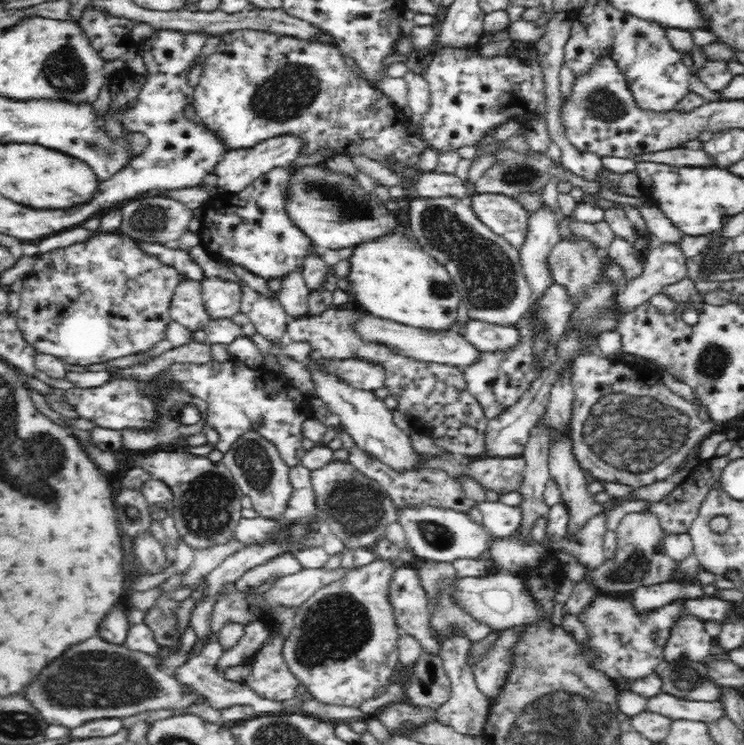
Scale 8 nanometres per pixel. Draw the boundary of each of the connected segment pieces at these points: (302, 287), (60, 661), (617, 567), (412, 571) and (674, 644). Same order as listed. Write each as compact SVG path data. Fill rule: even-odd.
M301 267L282 274L280 279L282 280L282 288L276 293L276 297L289 316L300 316L300 314L308 312L309 306L306 304L306 296L308 296L309 288Z
M100 636L86 638L74 646L68 646L60 656L56 656L48 666L44 666L32 682L28 682L22 688L22 694L26 700L38 710L40 716L48 724L62 724L69 728L74 728L78 724L84 724L94 718L126 718L140 714L140 712L152 712L152 710L184 710L196 706L196 702L202 698L206 706L210 705L207 696L194 689L186 690L186 685L180 682L171 671L167 670L160 663L155 654L142 652L141 650L132 650L125 643L106 642Z
M649 508L642 512L628 512L615 530L617 555L615 559L605 561L595 569L587 569L580 563L566 565L564 572L573 579L592 580L600 592L610 594L632 594L638 586L649 586L662 580L668 580L675 573L677 562L671 559L663 547L662 523L660 517Z
M412 565L393 569L388 583L387 600L390 607L392 607L392 617L394 617L394 622L397 624L399 631L416 638L424 651L439 654L441 643L432 637L432 633L428 629L427 598L425 591L420 586L418 570Z
M682 617L672 627L667 646L664 647L666 665L675 664L678 658L686 656L693 661L703 661L712 654L713 637L698 618Z

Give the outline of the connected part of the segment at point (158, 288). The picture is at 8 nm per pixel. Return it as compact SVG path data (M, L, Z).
M96 230L83 242L39 255L33 270L23 281L21 304L16 312L20 330L40 353L52 354L68 364L88 366L141 353L167 338L166 329L173 321L170 314L173 294L184 279L175 267L144 253L131 236L118 230Z

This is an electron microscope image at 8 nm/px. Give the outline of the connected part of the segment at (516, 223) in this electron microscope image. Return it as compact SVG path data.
M475 193L469 198L478 218L501 234L517 248L521 247L527 235L529 210L514 196L496 193Z

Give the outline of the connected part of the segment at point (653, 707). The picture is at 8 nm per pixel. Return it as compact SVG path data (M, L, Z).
M661 690L650 696L646 702L646 711L663 714L672 720L700 719L706 722L725 714L720 701L704 702L698 700L680 699Z

